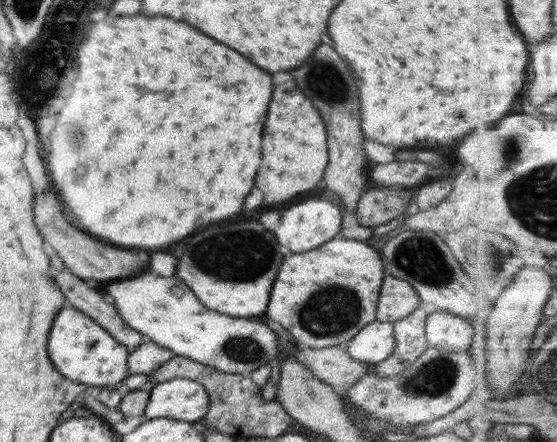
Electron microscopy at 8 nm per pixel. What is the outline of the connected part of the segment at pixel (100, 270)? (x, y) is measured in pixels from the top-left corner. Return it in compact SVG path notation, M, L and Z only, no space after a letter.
M51 189L45 190L42 194L34 193L34 222L45 243L50 244L56 251L56 255L61 257L67 270L82 280L95 279L97 282L129 278L145 271L146 264L139 260L137 255L123 251L121 247L107 245L107 242L75 229L73 223L65 220L62 212L64 211L63 201L57 201L57 197L59 196Z

